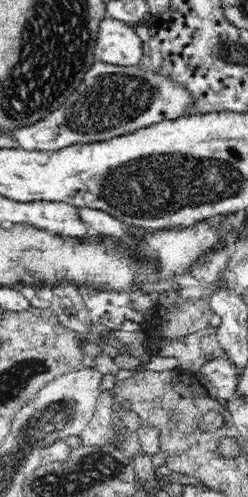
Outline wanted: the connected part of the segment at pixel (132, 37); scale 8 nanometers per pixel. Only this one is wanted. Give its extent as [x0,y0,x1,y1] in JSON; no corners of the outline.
[95,16,143,66]

